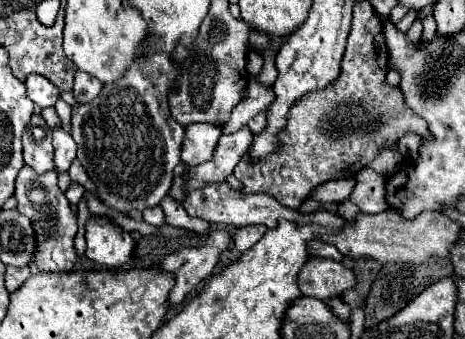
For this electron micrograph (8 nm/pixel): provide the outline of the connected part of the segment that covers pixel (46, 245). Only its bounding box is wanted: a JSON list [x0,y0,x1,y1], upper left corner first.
[16,165,78,273]

